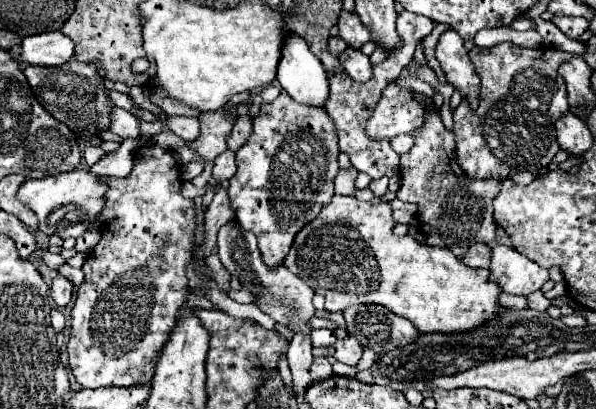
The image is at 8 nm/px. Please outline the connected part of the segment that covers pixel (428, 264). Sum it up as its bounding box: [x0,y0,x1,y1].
[285,194,503,334]

